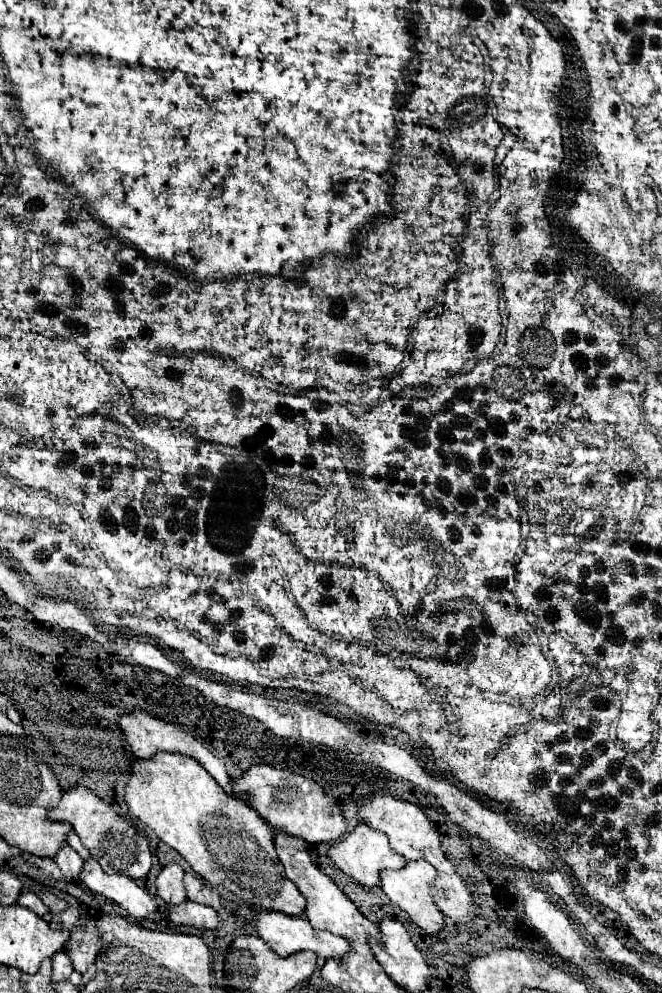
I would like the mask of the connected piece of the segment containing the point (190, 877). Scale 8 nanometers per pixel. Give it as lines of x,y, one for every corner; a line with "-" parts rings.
185,874
185,890
187,890
187,898
191,902
199,902
203,906
211,906
213,910
221,908
221,898
219,892
207,884
201,878
195,878
195,874

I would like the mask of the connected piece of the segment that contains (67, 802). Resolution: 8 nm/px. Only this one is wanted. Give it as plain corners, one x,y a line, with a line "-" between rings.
77,786
63,794
61,802
49,810
49,818
57,818
61,822
69,822
83,846
91,850
91,856
101,864
107,874
125,874
129,878
145,878
151,870
151,850
149,842
137,828
123,816
119,816
113,808
109,808
101,798
97,798
91,790

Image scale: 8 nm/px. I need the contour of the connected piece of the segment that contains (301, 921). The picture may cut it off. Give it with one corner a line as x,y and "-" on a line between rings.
259,912
255,916
255,926
257,926
257,932
259,936
279,954
279,956
291,956
295,952
301,952
301,950
311,950
315,952
317,956
329,960
329,958
335,958
335,960
341,960
347,952
349,952
349,942
341,936
335,936
327,930
315,930
307,918
293,918
293,916
285,916
281,912

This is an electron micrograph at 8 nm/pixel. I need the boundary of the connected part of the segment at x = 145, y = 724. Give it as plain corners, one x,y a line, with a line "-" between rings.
135,712
135,714
129,714
129,716
121,716
119,718
119,726
121,730
125,732
127,736
127,742
131,744
131,750
137,758
151,758
153,754
157,752
173,752
173,754
183,754
183,756
189,756
193,760
197,760
215,780
217,784
229,794
229,796
235,796
235,798
241,798
241,794
235,794
233,790
233,784
231,784
231,778
227,774
227,768
225,768
225,762
219,760
217,756
213,756
201,742
197,742
193,736
189,736
187,732
183,732
181,728
173,726
173,724
167,724
167,722
161,722
157,718
153,718
151,714
147,712

